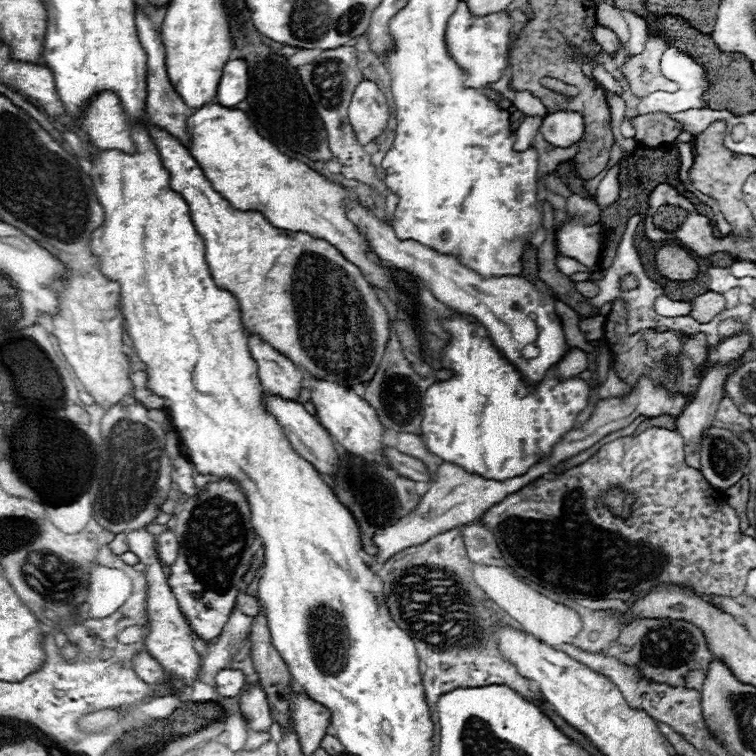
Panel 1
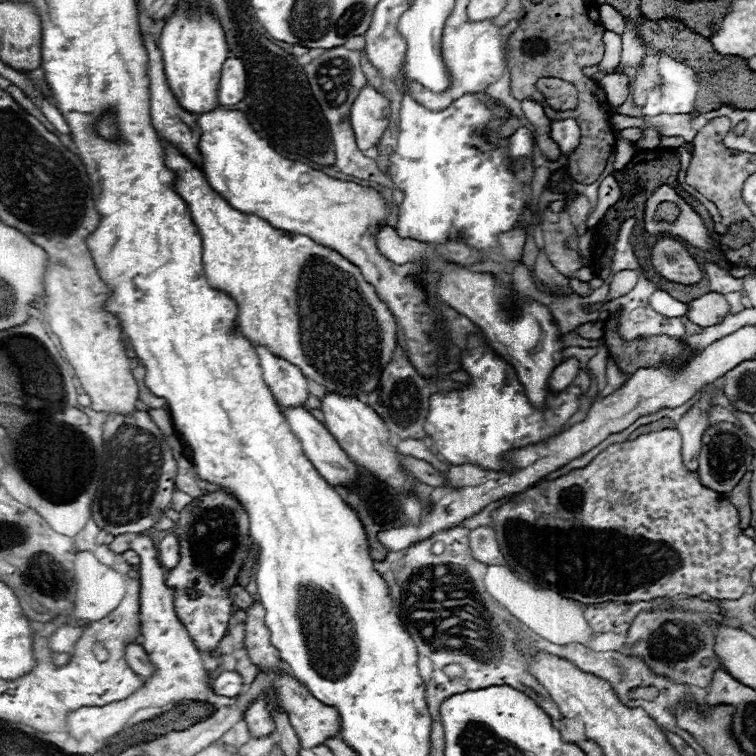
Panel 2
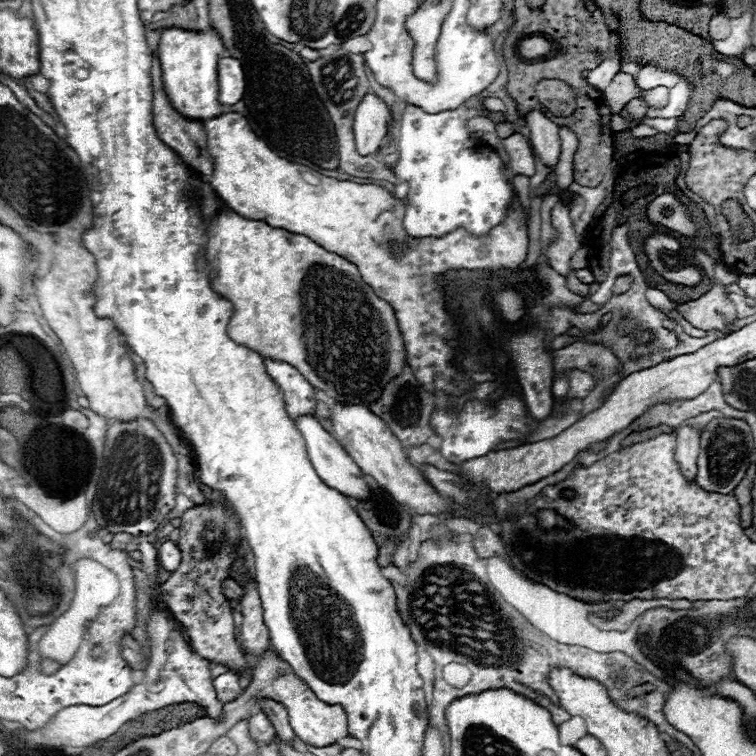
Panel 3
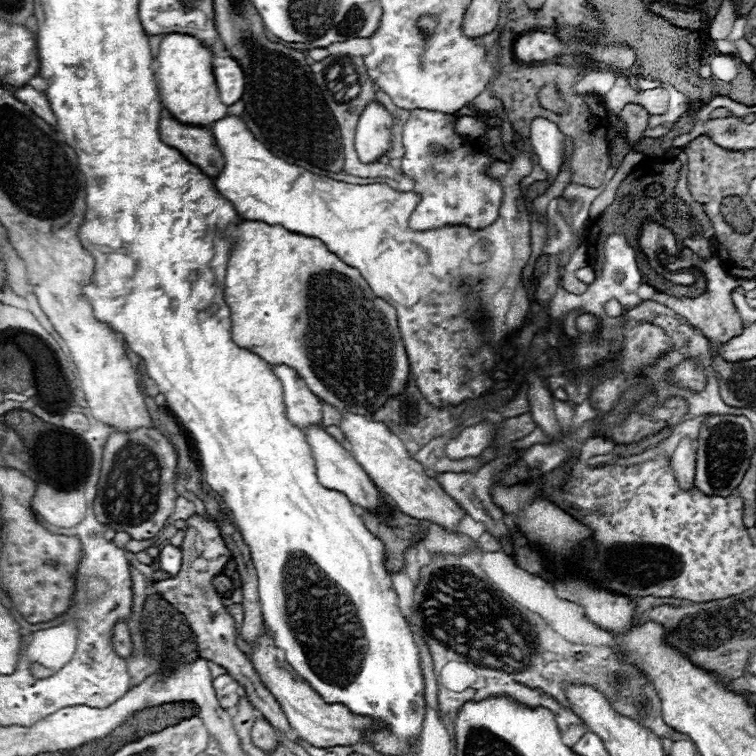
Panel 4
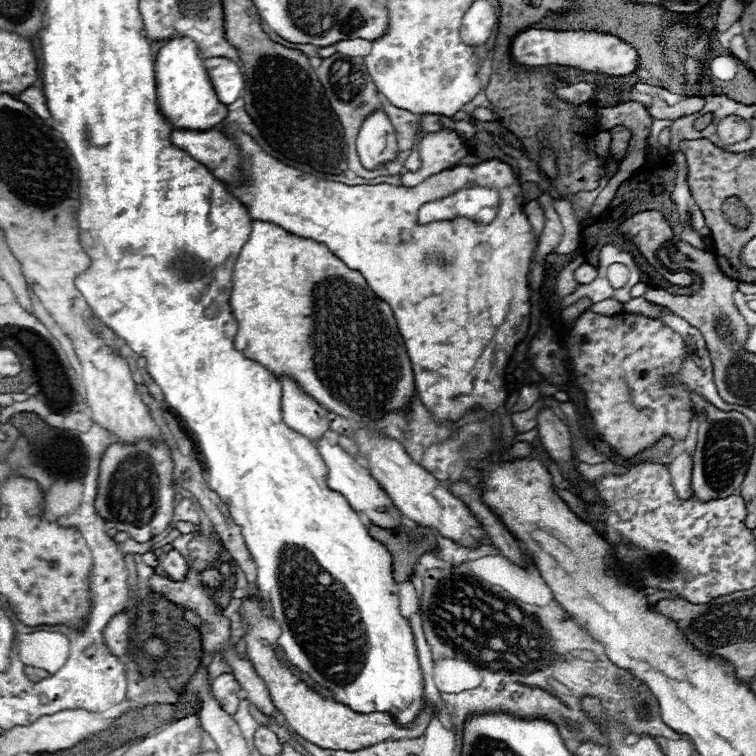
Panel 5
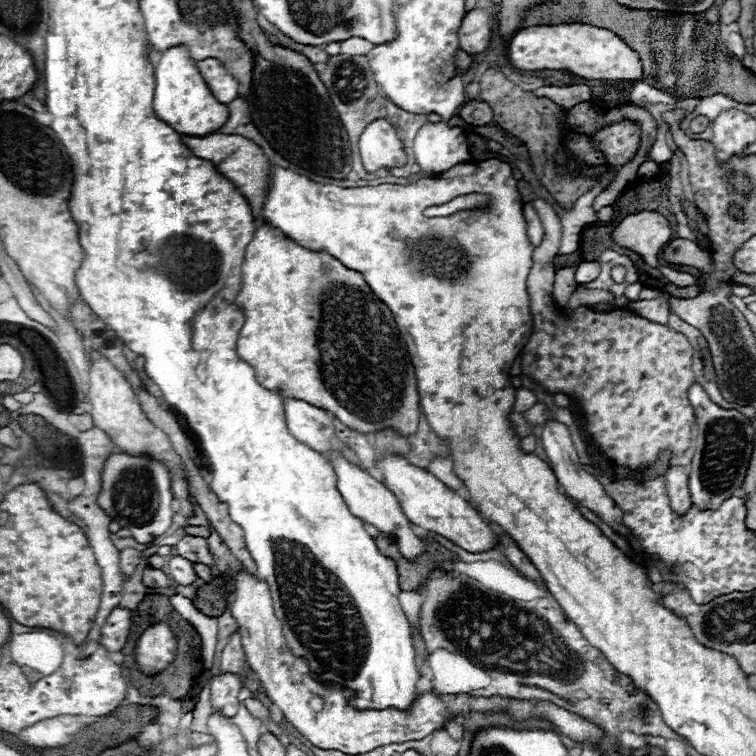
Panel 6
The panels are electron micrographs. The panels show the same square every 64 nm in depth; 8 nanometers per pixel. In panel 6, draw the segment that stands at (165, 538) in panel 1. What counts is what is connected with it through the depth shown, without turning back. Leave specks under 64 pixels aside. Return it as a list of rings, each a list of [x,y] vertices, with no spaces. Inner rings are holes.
[[[172,556],[168,566],[166,566],[166,572],[180,586],[190,586],[190,584],[194,584],[198,580],[198,576],[196,576],[196,572],[192,568],[192,562],[182,558],[182,556]]]

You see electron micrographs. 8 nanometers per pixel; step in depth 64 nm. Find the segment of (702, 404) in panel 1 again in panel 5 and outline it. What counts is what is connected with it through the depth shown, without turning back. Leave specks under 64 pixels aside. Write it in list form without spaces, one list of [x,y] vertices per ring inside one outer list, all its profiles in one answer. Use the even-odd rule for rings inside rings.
[[[682,454],[678,456],[674,462],[668,464],[668,472],[670,472],[670,480],[672,486],[676,490],[676,496],[680,500],[688,500],[692,496],[692,488],[690,488],[690,476],[692,476],[692,458]]]

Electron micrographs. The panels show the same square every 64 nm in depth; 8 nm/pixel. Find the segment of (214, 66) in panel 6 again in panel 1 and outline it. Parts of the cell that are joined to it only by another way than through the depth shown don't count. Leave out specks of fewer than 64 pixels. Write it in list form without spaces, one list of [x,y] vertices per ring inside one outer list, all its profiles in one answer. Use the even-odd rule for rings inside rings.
[[[228,60],[222,70],[216,100],[230,108],[248,96],[248,64],[244,60]]]

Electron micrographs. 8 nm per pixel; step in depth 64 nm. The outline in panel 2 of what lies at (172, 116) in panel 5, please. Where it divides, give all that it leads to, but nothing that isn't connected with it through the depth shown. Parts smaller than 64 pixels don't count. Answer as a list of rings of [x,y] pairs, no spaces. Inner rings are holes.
[[[178,8],[178,12],[166,20],[164,30],[158,42],[162,50],[164,74],[168,88],[176,96],[178,104],[190,114],[204,114],[216,110],[218,104],[218,80],[224,60],[228,58],[228,44],[218,20],[202,8],[202,16],[196,18],[186,12],[186,8]]]

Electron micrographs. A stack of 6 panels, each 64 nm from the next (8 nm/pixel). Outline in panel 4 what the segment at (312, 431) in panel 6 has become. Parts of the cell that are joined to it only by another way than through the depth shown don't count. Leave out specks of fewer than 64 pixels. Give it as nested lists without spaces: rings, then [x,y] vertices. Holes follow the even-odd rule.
[[[276,366],[272,372],[284,386],[284,412],[286,418],[300,430],[308,426],[322,426],[322,402],[306,388],[304,380],[292,368]]]

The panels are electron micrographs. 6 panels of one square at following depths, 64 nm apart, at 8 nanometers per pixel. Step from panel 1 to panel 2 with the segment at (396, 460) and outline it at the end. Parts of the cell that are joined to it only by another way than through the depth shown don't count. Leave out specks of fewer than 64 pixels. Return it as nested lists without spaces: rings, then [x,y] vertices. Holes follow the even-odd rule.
[[[402,456],[402,466],[404,466],[408,472],[412,472],[420,482],[430,484],[430,486],[434,486],[434,488],[438,488],[438,486],[442,486],[442,484],[446,482],[446,474],[438,472],[432,464],[428,464],[428,462],[424,462],[424,460],[416,460],[416,458],[412,458],[412,456]]]

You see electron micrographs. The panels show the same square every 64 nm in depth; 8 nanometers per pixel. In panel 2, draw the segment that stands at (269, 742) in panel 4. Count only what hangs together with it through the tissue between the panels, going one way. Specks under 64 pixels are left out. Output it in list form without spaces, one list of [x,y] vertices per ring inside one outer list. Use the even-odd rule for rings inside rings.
[[[256,700],[248,710],[246,710],[246,716],[244,716],[246,724],[248,724],[248,730],[254,738],[264,738],[264,736],[270,736],[274,732],[274,722],[270,720],[270,712],[268,712],[268,706],[266,706],[266,700]]]

